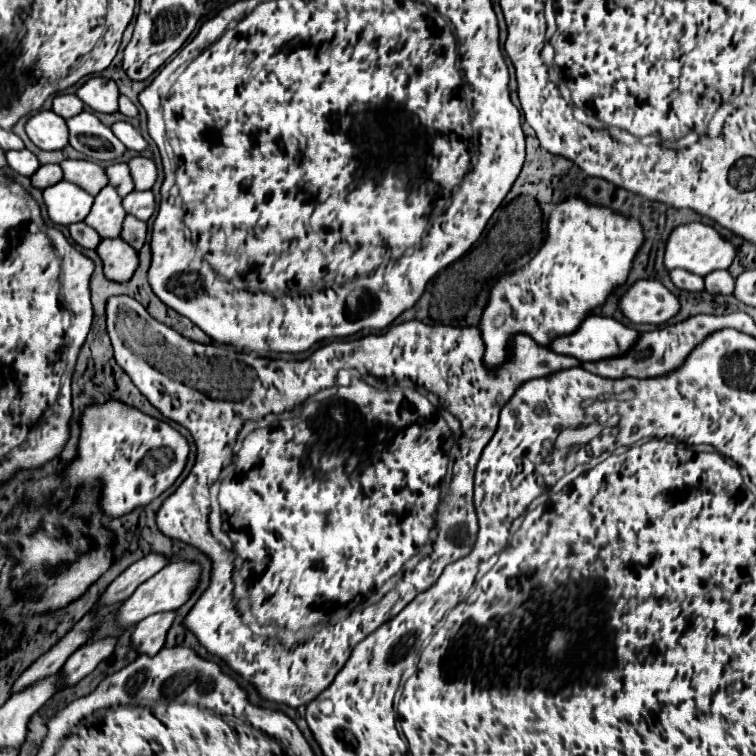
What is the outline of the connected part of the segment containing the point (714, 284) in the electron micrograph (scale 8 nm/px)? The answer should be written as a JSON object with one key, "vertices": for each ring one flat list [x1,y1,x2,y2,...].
{"vertices":[[716,270,704,278,706,290,712,294,732,294,734,292,734,278,728,270]]}

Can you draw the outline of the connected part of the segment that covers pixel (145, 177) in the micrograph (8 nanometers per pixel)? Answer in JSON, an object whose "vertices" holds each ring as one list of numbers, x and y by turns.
{"vertices":[[136,156,128,162,136,190,152,190,156,182,156,164,144,156]]}

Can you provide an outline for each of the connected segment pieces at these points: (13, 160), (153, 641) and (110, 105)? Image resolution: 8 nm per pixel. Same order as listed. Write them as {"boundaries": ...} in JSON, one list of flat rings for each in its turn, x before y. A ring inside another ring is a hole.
{"boundaries":[[[26,148,24,150,8,150,6,158,8,158,8,164,14,172,18,172,22,176,28,176,28,178,36,172,36,168,40,168,38,158]],[[160,612,154,616,144,618,140,624,136,624,132,632,132,644,140,654,156,656,160,648,166,644,166,634,172,628,176,614,174,612]],[[90,78,86,84,82,84,76,92,76,96,90,106,94,112,118,112,118,86,114,80,108,78]]]}

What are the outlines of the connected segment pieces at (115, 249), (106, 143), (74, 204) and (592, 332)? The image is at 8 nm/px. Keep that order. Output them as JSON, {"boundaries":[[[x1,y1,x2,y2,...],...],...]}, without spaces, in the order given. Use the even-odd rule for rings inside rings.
{"boundaries":[[[122,238,102,240,96,252,102,258,106,278,114,282,128,282,140,264,138,252,132,246,128,246]],[[84,110,66,120,70,130,70,146,92,160,116,160,126,152,126,146,104,126,94,112]],[[62,180,44,190,44,202,48,208,48,216,54,224,70,226,82,222,94,204,94,198,84,192,80,186]],[[590,316,572,336,564,336,552,344,558,354,574,356,580,362,598,362,600,358,624,356,636,342,640,332,606,316]]]}

